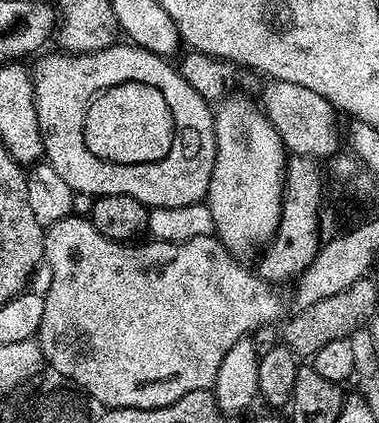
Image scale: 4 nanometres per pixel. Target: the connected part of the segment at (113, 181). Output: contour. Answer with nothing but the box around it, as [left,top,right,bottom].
[31,42,216,209]

